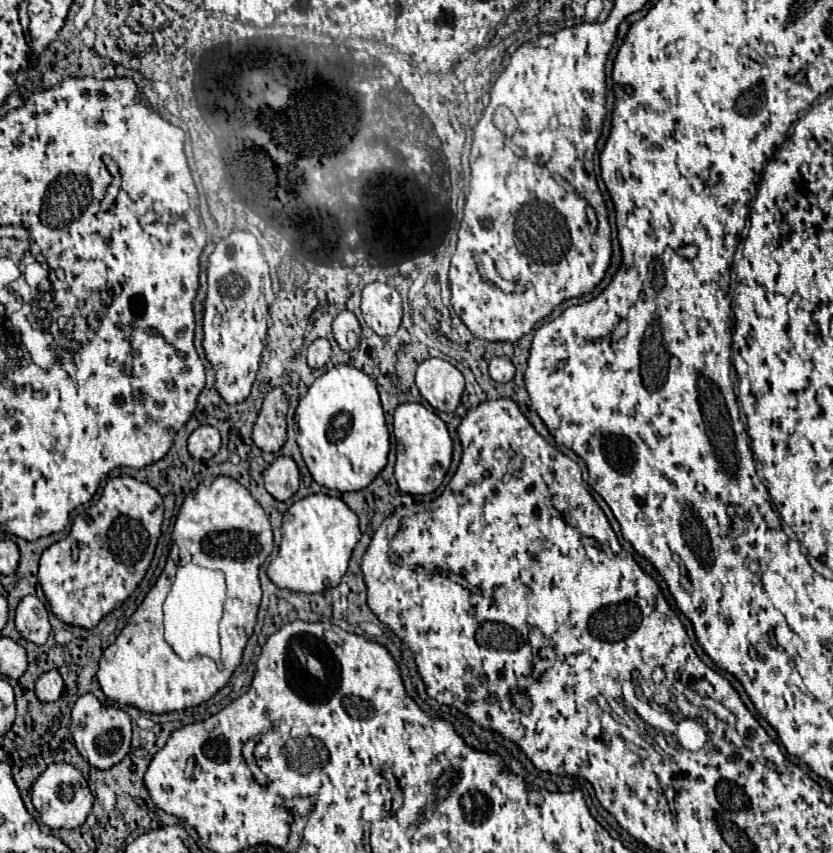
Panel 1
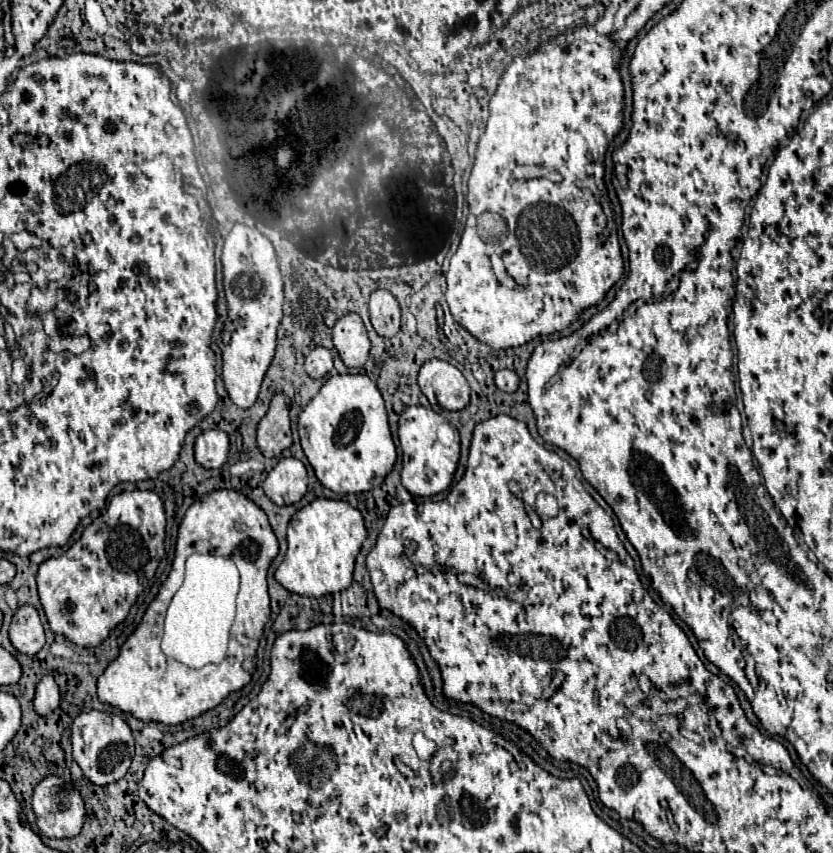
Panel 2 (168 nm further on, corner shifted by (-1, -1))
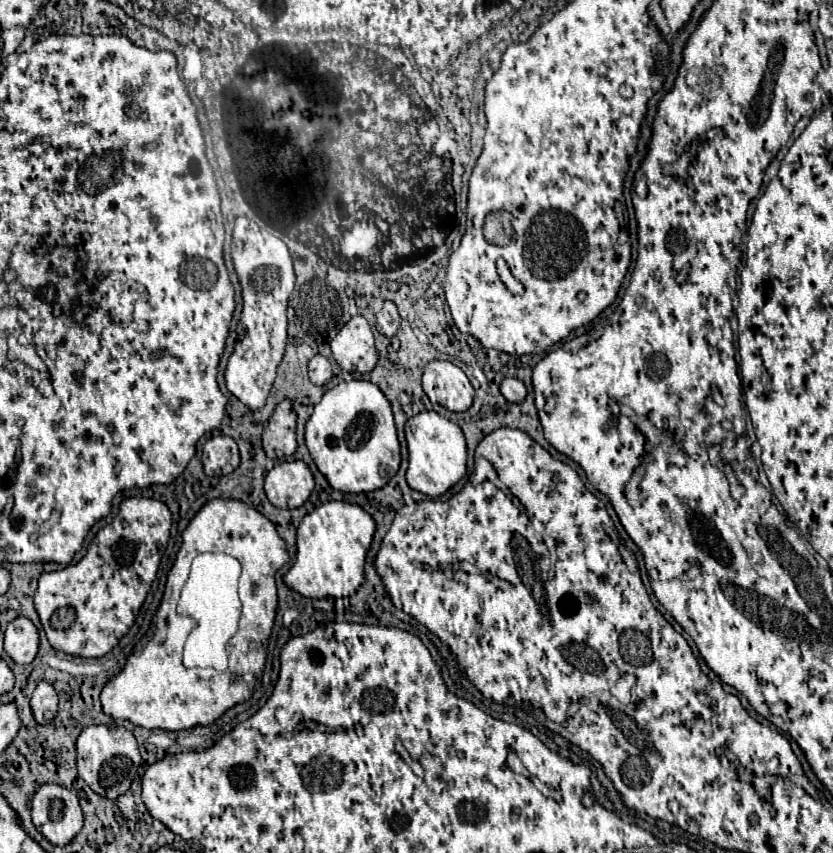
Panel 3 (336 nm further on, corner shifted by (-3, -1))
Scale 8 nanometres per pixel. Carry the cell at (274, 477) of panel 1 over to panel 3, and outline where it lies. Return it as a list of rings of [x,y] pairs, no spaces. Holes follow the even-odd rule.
[[[284,461],[276,465],[264,483],[264,491],[272,505],[280,509],[300,507],[314,489],[314,477],[304,461]]]

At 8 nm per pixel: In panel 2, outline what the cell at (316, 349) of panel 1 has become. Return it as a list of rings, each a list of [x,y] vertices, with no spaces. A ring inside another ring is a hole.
[[[316,347],[314,351],[308,353],[304,367],[306,367],[306,373],[312,379],[324,377],[326,373],[332,371],[332,355],[330,355],[330,351],[324,349],[324,347]]]

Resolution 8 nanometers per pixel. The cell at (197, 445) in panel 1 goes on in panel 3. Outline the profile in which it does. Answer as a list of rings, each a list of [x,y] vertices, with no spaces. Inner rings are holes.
[[[218,435],[218,437],[210,437],[204,443],[202,465],[206,475],[228,475],[238,467],[238,463],[240,463],[240,455],[236,441],[232,437]]]

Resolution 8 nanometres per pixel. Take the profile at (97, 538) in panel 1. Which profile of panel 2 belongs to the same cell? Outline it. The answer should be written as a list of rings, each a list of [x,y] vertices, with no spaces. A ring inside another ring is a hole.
[[[134,489],[112,497],[112,505],[108,505],[108,509],[102,511],[102,515],[84,529],[82,537],[62,557],[52,557],[38,569],[36,583],[50,631],[64,635],[74,645],[98,647],[110,635],[110,631],[128,617],[130,607],[136,603],[136,597],[154,577],[156,567],[164,555],[164,533],[164,505],[154,491]]]

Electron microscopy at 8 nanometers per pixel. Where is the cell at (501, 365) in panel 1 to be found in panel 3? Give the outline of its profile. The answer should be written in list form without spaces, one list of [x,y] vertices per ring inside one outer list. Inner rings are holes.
[[[506,377],[502,383],[500,383],[500,391],[502,395],[510,401],[510,403],[520,403],[524,397],[526,397],[526,387],[520,379],[516,377]]]

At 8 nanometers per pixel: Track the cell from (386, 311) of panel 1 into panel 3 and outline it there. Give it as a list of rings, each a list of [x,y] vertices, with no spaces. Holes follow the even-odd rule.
[[[384,301],[384,305],[380,307],[380,311],[376,313],[376,329],[378,333],[386,335],[386,337],[394,337],[400,325],[400,315],[398,309],[392,301]]]

